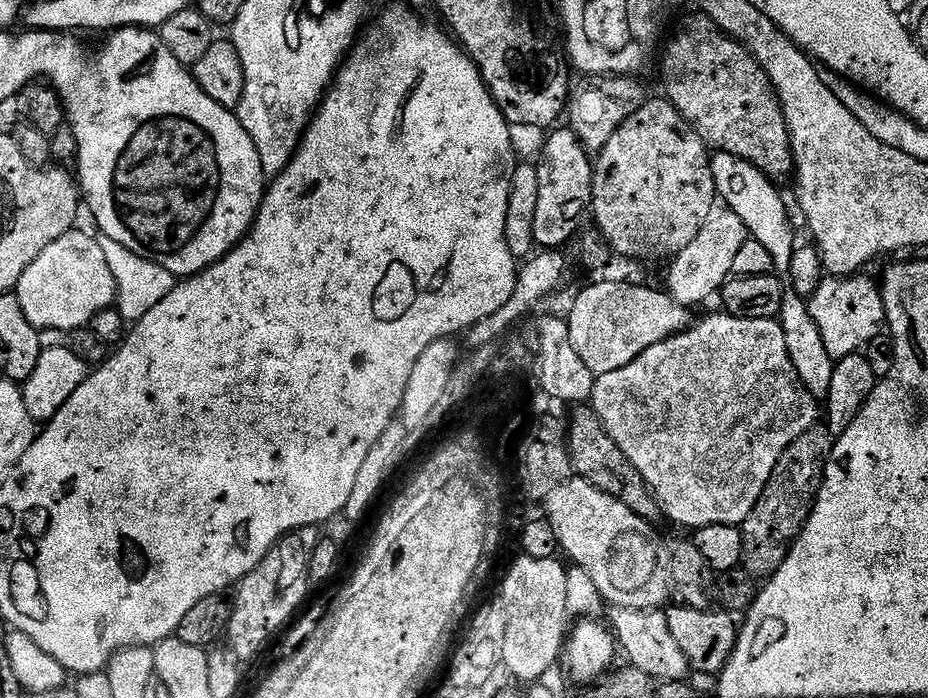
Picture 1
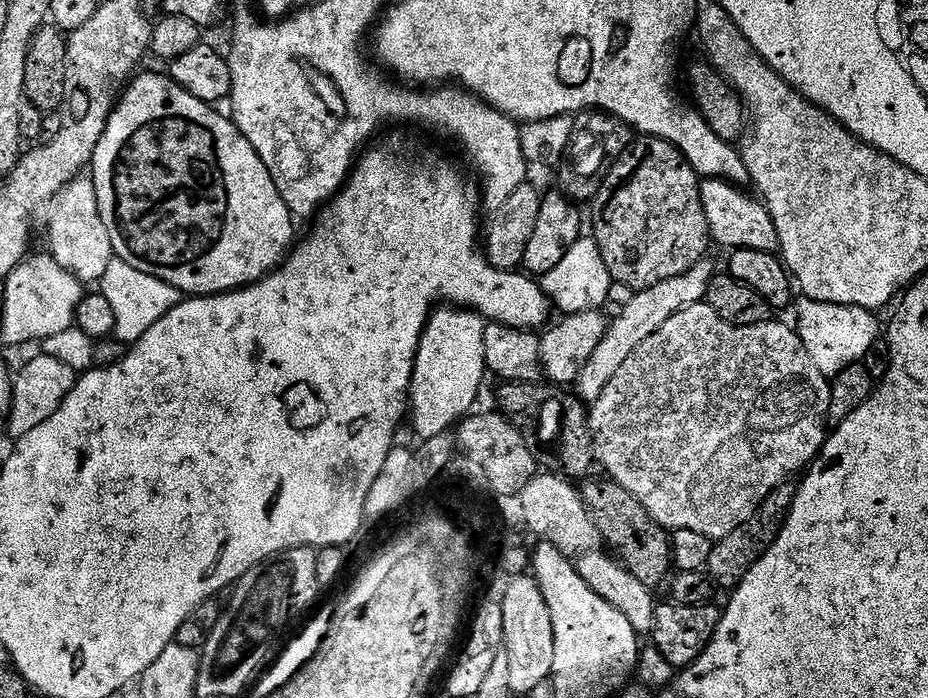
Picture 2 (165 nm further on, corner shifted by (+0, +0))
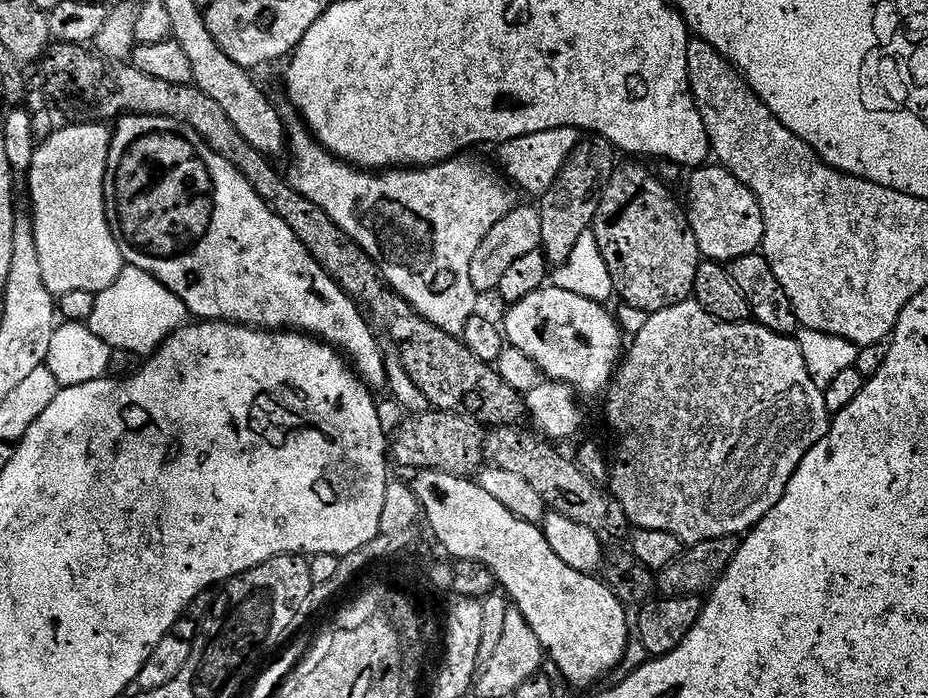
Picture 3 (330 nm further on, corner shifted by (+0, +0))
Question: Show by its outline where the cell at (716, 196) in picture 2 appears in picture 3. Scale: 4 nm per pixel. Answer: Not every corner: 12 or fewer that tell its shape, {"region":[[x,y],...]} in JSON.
{"region":[[719,164],[689,175],[701,255],[728,264],[763,245],[755,194]]}

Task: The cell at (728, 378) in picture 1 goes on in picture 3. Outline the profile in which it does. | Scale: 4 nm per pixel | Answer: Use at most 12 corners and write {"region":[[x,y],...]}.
{"region":[[694,298],[606,389],[610,491],[684,546],[778,506],[830,413]]}

